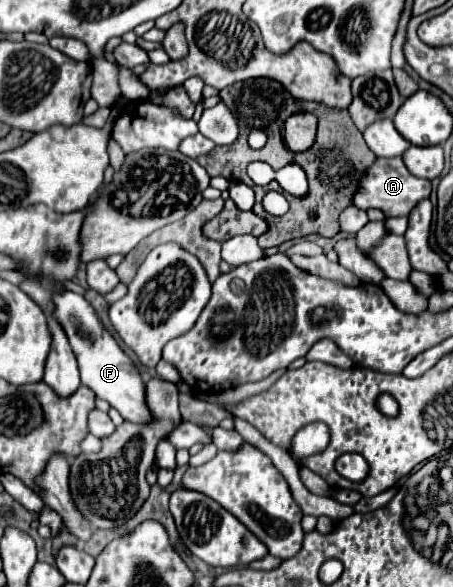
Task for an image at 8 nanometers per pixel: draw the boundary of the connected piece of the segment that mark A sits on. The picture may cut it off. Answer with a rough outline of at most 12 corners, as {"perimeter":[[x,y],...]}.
{"perimeter":[[376,157],[352,205],[408,217],[430,197],[402,157]]}

